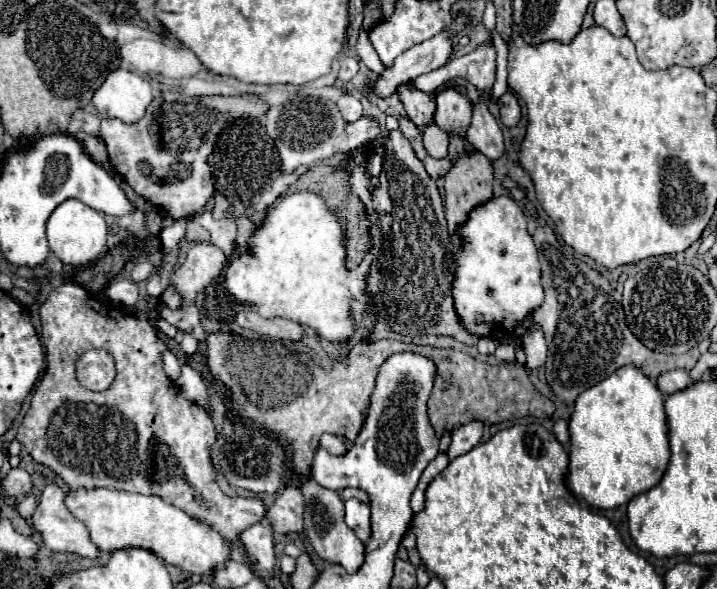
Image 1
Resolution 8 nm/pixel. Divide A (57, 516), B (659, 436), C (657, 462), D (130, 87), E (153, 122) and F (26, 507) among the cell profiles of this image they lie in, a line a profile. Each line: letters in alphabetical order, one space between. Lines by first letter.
A
B C
D
E
F

